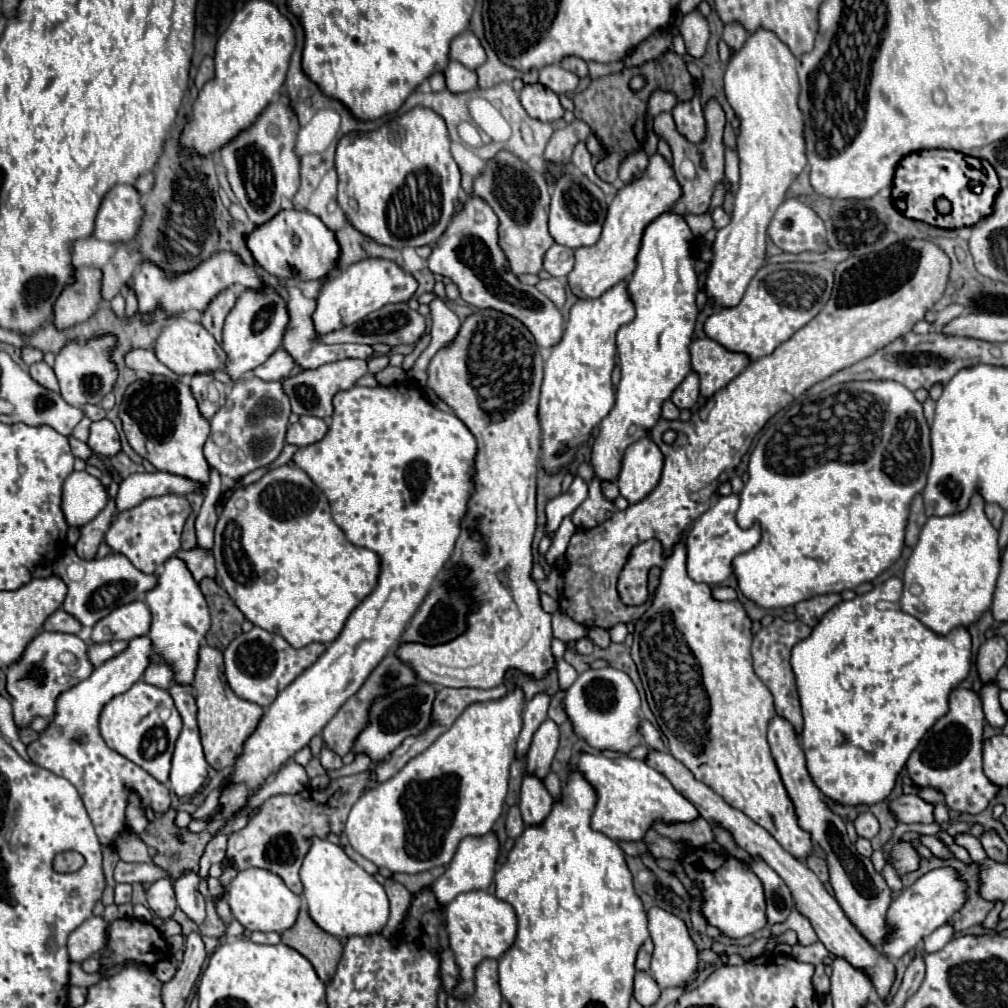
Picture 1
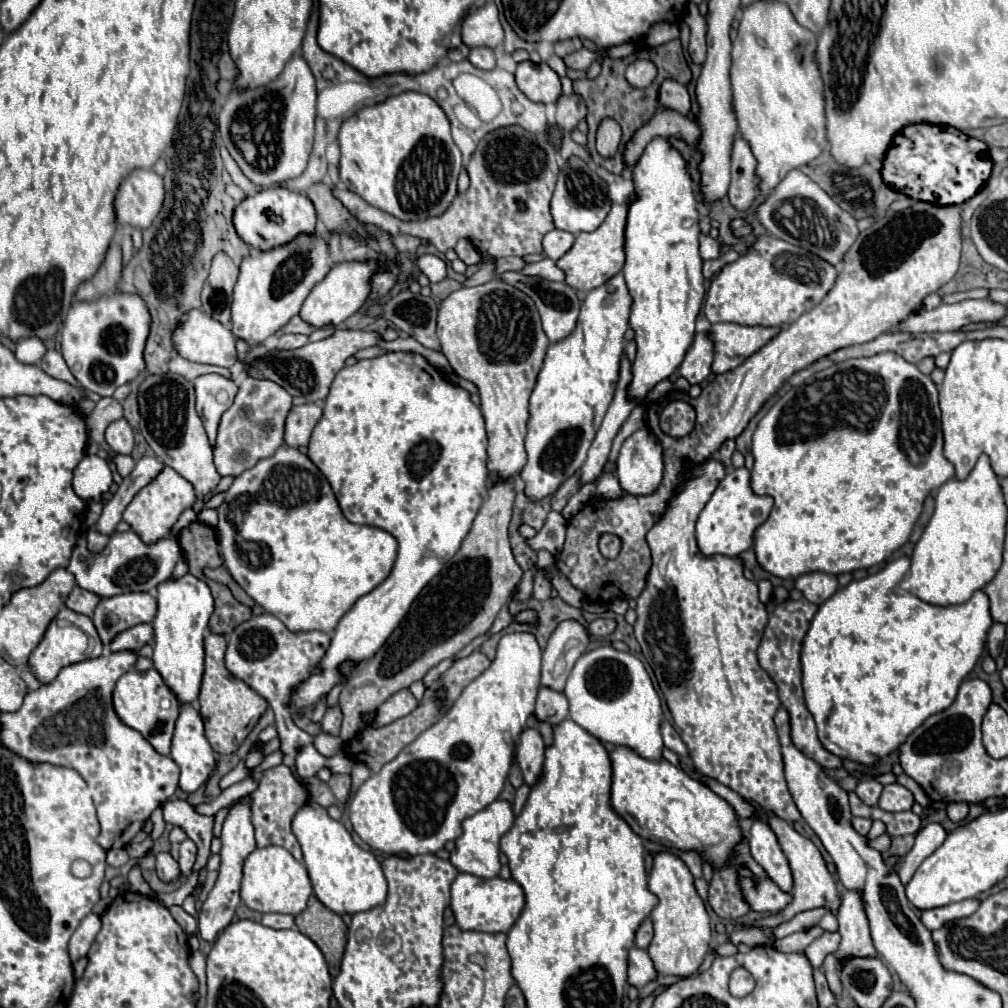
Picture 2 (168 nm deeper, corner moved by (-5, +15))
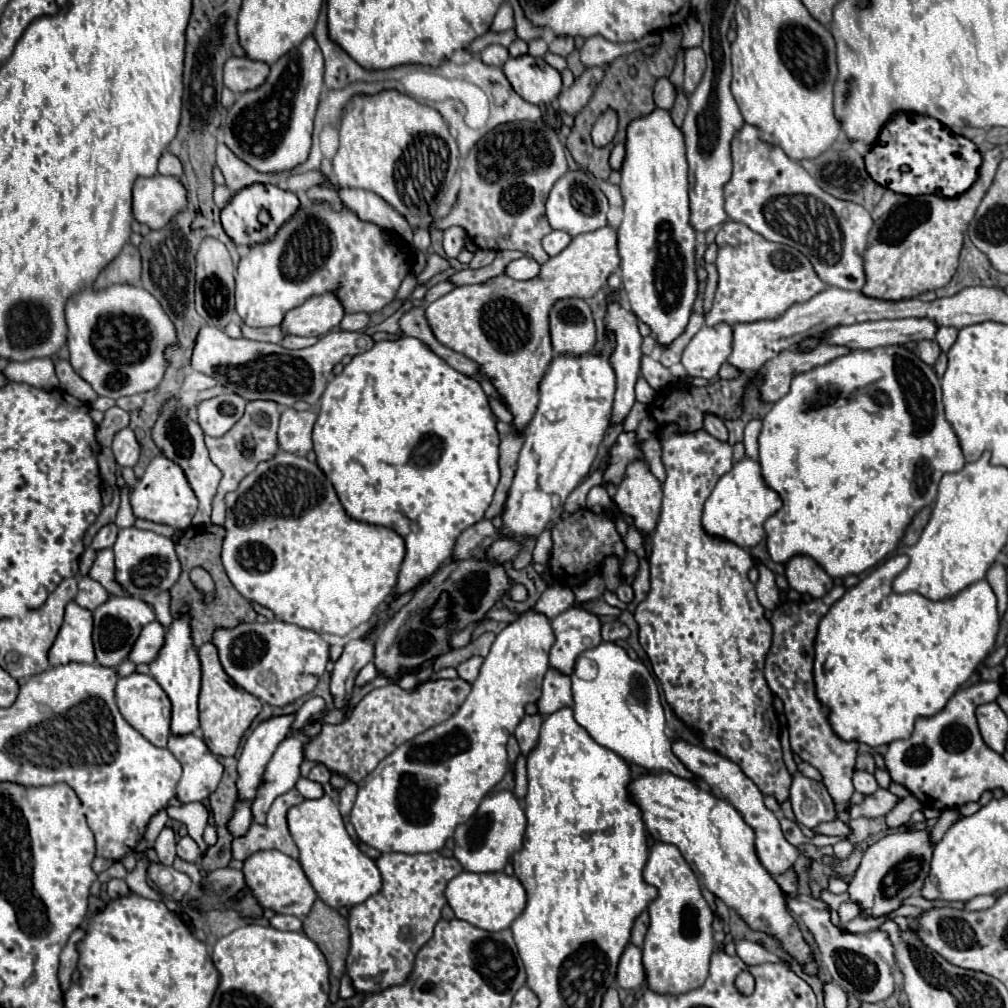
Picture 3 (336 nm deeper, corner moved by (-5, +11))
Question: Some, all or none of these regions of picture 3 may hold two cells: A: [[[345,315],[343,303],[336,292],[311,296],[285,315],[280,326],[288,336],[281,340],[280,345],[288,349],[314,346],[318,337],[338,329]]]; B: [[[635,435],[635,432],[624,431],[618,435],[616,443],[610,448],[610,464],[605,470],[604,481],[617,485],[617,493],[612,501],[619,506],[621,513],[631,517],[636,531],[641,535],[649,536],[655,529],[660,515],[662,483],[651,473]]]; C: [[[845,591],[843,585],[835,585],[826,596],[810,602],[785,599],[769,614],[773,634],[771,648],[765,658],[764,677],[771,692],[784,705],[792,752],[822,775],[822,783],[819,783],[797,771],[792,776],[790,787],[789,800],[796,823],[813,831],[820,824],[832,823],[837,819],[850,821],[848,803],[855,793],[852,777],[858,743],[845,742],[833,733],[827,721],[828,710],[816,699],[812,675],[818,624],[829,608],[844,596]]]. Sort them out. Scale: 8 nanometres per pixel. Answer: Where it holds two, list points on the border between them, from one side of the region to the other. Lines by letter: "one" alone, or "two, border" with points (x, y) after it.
A: two, border (288, 335), (303, 335), (317, 337)
B: two, border (643, 459), (641, 457), (633, 459), (624, 468), (618, 485)
C: two, border (822, 782), (837, 808), (838, 818)

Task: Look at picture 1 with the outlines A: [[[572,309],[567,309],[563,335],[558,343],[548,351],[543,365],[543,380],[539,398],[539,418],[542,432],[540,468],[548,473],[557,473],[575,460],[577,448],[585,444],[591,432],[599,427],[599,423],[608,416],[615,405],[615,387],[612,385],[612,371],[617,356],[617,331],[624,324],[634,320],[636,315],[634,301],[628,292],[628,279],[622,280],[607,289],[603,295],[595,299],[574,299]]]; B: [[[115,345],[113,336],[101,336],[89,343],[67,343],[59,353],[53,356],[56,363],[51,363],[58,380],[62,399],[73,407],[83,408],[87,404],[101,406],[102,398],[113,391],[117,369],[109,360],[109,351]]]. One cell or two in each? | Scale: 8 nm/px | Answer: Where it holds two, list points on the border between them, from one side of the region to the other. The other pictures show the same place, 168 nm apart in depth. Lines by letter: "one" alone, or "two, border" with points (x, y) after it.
A: one
B: one

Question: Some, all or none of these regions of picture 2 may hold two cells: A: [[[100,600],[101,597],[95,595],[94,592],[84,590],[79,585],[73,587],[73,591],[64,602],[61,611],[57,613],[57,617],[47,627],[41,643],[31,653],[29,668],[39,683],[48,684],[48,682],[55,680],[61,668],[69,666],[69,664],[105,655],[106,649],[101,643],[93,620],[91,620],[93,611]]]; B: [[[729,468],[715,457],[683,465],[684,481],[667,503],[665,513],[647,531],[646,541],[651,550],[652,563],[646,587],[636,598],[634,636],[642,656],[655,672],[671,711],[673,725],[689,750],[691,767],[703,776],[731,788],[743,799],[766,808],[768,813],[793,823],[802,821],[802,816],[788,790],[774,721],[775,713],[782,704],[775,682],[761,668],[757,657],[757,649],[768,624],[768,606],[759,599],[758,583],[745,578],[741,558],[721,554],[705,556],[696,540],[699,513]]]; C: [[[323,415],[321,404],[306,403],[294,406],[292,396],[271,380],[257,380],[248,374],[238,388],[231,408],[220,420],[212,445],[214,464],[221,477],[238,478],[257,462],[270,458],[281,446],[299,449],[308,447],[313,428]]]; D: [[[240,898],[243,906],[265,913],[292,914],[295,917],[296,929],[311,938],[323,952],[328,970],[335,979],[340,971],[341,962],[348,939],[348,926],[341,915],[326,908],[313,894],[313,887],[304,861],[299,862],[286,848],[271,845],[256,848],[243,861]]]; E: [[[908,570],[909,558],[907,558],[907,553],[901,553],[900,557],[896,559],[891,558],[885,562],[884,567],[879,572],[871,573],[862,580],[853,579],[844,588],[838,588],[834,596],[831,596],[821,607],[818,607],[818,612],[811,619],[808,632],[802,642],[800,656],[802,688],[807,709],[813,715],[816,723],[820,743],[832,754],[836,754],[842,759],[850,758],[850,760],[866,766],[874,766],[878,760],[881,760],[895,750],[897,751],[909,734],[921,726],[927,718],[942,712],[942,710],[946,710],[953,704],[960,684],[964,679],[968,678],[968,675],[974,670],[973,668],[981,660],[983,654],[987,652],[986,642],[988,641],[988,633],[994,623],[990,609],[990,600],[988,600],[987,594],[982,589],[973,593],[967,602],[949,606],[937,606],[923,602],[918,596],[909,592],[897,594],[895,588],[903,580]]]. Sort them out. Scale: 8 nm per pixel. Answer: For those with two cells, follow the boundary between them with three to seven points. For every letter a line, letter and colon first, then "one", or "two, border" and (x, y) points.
A: two, border (63, 605), (77, 611), (90, 617)
B: one
C: two, border (293, 405), (288, 410), (284, 419), (284, 444)
D: two, border (312, 893), (303, 909), (294, 916)
E: one

